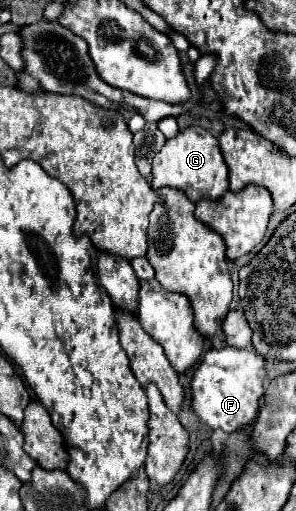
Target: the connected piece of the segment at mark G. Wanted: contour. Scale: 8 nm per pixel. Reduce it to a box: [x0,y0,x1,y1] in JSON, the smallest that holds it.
[152,127,228,203]

